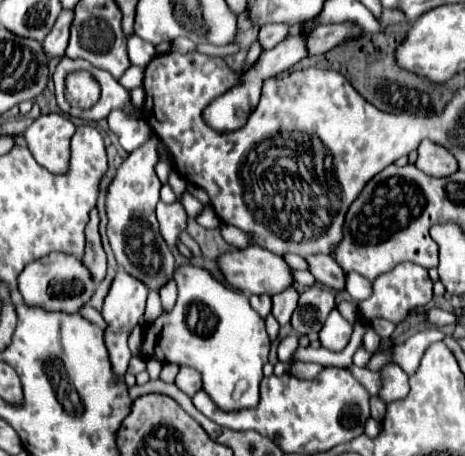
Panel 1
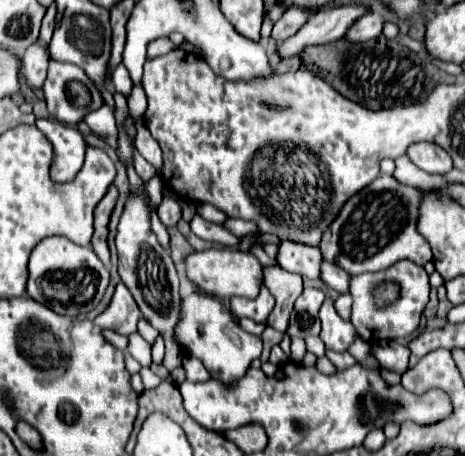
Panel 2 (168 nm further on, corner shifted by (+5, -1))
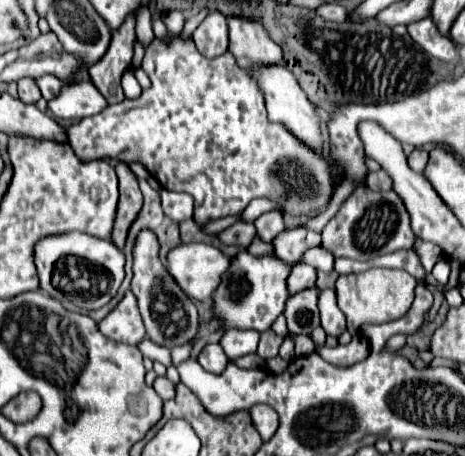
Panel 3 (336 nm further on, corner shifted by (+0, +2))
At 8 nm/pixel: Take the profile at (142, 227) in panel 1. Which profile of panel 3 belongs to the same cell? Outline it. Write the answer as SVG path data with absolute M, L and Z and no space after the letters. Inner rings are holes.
M143 230L137 236L135 242L135 262L133 262L133 282L131 282L131 292L137 298L139 312L143 316L147 336L167 348L175 348L181 344L187 344L195 338L197 328L199 328L199 318L197 318L197 308L195 304L185 296L185 292L175 284L173 276L165 270L165 266L159 262L159 242L157 236L149 230Z

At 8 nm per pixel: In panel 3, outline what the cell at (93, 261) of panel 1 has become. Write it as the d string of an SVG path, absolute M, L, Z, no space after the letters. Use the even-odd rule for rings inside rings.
M119 162L115 170L117 170L117 176L119 176L119 192L121 192L121 196L119 196L117 220L115 220L115 226L113 226L111 242L117 248L123 248L129 228L131 228L131 224L135 222L137 214L143 208L143 194L139 190L137 176L131 172L129 164Z

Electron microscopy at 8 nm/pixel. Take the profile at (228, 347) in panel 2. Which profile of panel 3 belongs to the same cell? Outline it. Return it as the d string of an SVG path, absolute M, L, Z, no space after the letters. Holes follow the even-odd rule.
M229 330L225 338L221 340L221 346L229 360L241 358L245 354L251 354L257 350L259 332L257 330Z

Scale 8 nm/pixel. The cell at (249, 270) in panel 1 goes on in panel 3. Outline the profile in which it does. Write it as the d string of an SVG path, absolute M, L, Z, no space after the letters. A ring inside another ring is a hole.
M189 242L189 244L179 244L169 250L167 254L167 270L175 278L175 282L181 286L181 290L191 298L205 302L211 298L213 290L219 286L219 278L227 272L229 268L229 256L223 254L219 248L203 242Z

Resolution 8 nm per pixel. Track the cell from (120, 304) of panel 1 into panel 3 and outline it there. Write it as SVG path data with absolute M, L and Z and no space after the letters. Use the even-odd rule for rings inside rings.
M131 290L117 304L117 308L99 322L99 330L109 340L131 346L137 346L145 338L145 326Z

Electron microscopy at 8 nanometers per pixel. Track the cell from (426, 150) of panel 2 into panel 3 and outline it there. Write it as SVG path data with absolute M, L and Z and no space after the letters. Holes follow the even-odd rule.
M415 148L411 154L409 154L409 166L415 170L415 172L423 172L425 166L427 166L427 150L425 148Z

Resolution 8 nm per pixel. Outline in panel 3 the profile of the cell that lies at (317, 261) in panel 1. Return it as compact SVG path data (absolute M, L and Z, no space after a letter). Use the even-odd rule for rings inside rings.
M305 226L285 228L281 234L277 234L277 238L273 238L271 244L273 244L273 250L279 258L295 262L301 258L301 254L307 248L321 244L321 234L317 234Z

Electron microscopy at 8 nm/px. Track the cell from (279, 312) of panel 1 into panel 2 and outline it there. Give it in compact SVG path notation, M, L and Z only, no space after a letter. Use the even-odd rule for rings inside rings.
M264 267L264 285L276 299L276 305L268 317L268 325L276 331L286 331L294 301L302 293L302 277L288 273L282 267Z

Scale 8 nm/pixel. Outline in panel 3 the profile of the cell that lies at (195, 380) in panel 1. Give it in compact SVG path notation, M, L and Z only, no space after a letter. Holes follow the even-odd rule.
M207 344L199 354L199 364L213 374L221 374L229 364L229 358L225 356L219 344Z

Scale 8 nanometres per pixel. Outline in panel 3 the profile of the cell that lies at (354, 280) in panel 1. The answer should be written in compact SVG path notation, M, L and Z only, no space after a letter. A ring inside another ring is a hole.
M315 246L305 250L299 262L285 262L277 258L275 254L263 254L263 258L255 258L247 250L239 250L235 256L231 256L229 270L221 276L221 282L217 290L213 292L213 316L221 322L221 330L209 336L209 342L219 342L225 330L229 328L253 328L259 332L265 332L271 328L271 324L277 320L277 316L283 312L285 302L289 298L287 290L287 276L295 264L317 264L317 270L331 272L333 270L333 254L325 250L323 246Z

